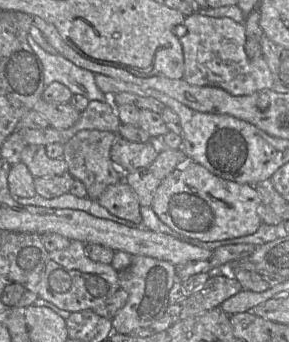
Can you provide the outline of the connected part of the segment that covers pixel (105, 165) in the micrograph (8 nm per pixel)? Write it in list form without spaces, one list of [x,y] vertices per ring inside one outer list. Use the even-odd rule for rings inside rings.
[[[81,130],[63,145],[63,158],[68,166],[68,172],[80,180],[86,187],[87,197],[96,200],[110,185],[124,180],[124,173],[115,166],[110,150],[117,133],[99,130]]]

